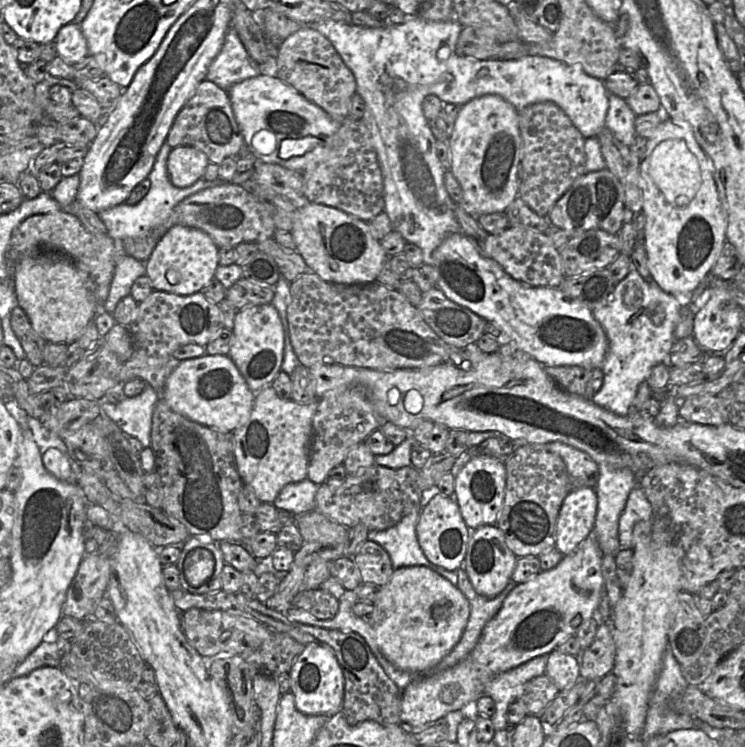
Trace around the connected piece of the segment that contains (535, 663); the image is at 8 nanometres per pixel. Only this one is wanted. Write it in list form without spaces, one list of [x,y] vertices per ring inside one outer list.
[[[540,655],[540,656],[534,657],[531,660],[513,669],[510,669],[506,672],[498,674],[493,679],[491,679],[489,683],[486,685],[484,689],[484,695],[490,696],[495,702],[495,713],[491,717],[495,731],[502,730],[502,729],[508,729],[509,727],[514,727],[514,726],[509,726],[507,722],[507,718],[506,718],[507,708],[511,702],[518,699],[518,697],[522,693],[522,687],[524,686],[525,683],[527,683],[528,681],[532,680],[535,677],[546,674],[545,669],[546,669],[547,658],[548,658],[547,655]]]

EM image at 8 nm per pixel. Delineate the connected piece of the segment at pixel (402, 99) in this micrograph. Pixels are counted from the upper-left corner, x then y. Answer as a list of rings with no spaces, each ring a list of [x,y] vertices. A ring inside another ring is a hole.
[[[271,9],[256,10],[256,11],[252,11],[252,13],[254,13],[255,20],[258,23],[258,25],[263,27],[263,31],[271,44],[271,54],[269,56],[268,61],[264,64],[256,64],[249,57],[243,43],[241,42],[238,36],[236,29],[230,26],[226,32],[221,51],[216,56],[216,58],[213,60],[213,62],[211,63],[208,69],[206,79],[211,82],[214,82],[216,85],[218,85],[223,90],[228,91],[234,84],[241,82],[248,78],[256,77],[258,75],[276,76],[276,50],[281,41],[283,41],[288,36],[290,36],[291,34],[295,33],[297,30],[305,26],[313,28],[317,30],[319,33],[321,33],[323,36],[325,36],[332,43],[332,45],[334,46],[334,48],[340,55],[345,65],[353,73],[355,80],[356,80],[356,93],[359,93],[360,96],[362,96],[364,100],[365,111],[361,119],[364,121],[365,125],[370,131],[372,144],[376,150],[377,158],[378,158],[379,165],[381,168],[381,172],[383,176],[383,184],[384,184],[384,211],[387,213],[387,215],[389,216],[391,220],[393,230],[400,232],[407,242],[414,243],[422,250],[423,257],[424,257],[424,263],[426,263],[426,261],[429,260],[433,251],[442,243],[442,241],[448,235],[459,231],[458,222],[455,217],[455,207],[457,204],[452,201],[452,199],[450,198],[450,196],[448,195],[445,189],[444,173],[446,170],[444,169],[444,167],[442,166],[441,162],[439,161],[437,157],[437,154],[436,154],[436,141],[437,140],[435,139],[433,133],[431,132],[428,120],[425,118],[423,114],[423,110],[422,110],[422,102],[423,102],[423,99],[427,95],[433,94],[433,95],[436,95],[442,102],[447,102],[447,103],[452,103],[452,104],[462,106],[474,98],[481,97],[484,95],[489,95],[489,94],[495,94],[495,95],[499,95],[500,97],[508,101],[516,109],[517,112],[531,104],[544,102],[544,101],[551,101],[563,110],[563,112],[570,118],[573,125],[580,131],[580,133],[583,135],[584,138],[597,136],[598,133],[605,127],[605,118],[606,118],[606,114],[607,114],[607,110],[609,106],[608,93],[610,92],[606,90],[603,84],[603,80],[587,75],[578,66],[568,65],[558,60],[540,56],[540,55],[529,55],[528,54],[518,59],[509,60],[509,61],[497,60],[493,58],[488,59],[488,60],[479,60],[474,57],[458,57],[455,53],[456,42],[457,42],[457,39],[459,37],[459,34],[463,26],[457,20],[435,22],[435,21],[425,20],[424,18],[419,17],[417,15],[415,17],[408,17],[408,19],[402,24],[389,24],[388,23],[387,26],[384,26],[381,28],[370,28],[370,27],[358,26],[354,24],[340,23],[340,22],[336,22],[333,20],[324,20],[324,21],[319,21],[319,22],[314,22],[314,23],[299,23]]]

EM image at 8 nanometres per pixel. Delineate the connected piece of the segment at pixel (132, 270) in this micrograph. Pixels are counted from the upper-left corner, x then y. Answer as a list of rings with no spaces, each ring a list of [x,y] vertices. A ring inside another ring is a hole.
[[[127,254],[117,257],[109,294],[101,305],[101,310],[113,313],[117,303],[130,294],[136,278],[145,274],[145,262],[139,261]]]

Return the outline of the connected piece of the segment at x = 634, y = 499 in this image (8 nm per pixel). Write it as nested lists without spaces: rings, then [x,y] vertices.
[[[635,486],[629,493],[625,507],[619,518],[618,537],[621,548],[633,548],[633,529],[640,521],[653,520],[654,512],[644,492]]]

